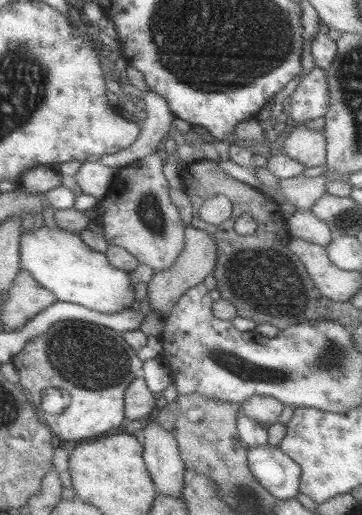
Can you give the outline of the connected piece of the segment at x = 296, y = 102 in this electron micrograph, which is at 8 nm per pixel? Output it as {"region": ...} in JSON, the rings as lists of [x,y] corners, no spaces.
{"region":[[[317,68],[304,76],[291,97],[291,116],[301,125],[325,117],[329,109],[329,90],[325,80],[325,69]]]}

